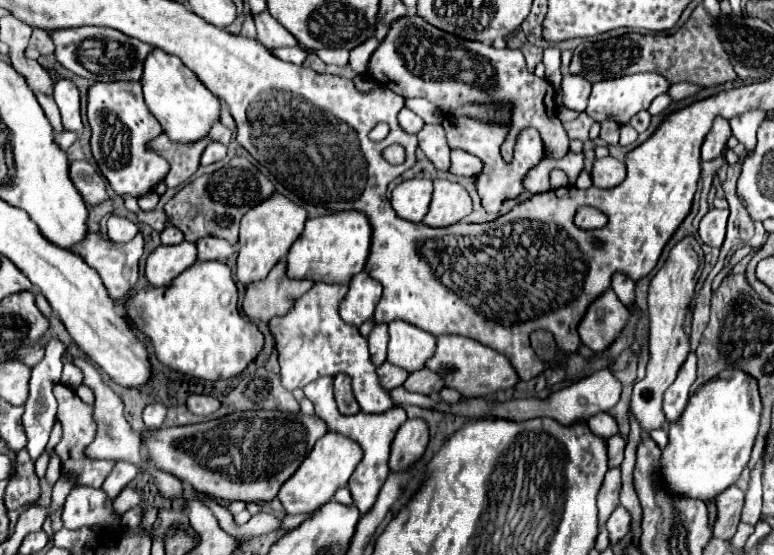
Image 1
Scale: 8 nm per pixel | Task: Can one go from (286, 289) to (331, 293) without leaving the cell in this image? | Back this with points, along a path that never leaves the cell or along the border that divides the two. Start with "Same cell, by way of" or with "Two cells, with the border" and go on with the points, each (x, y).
Two cells, with the border (269, 323), (272, 318), (286, 316), (294, 307), (294, 304), (306, 292), (309, 292), (309, 289), (312, 289), (315, 283)

